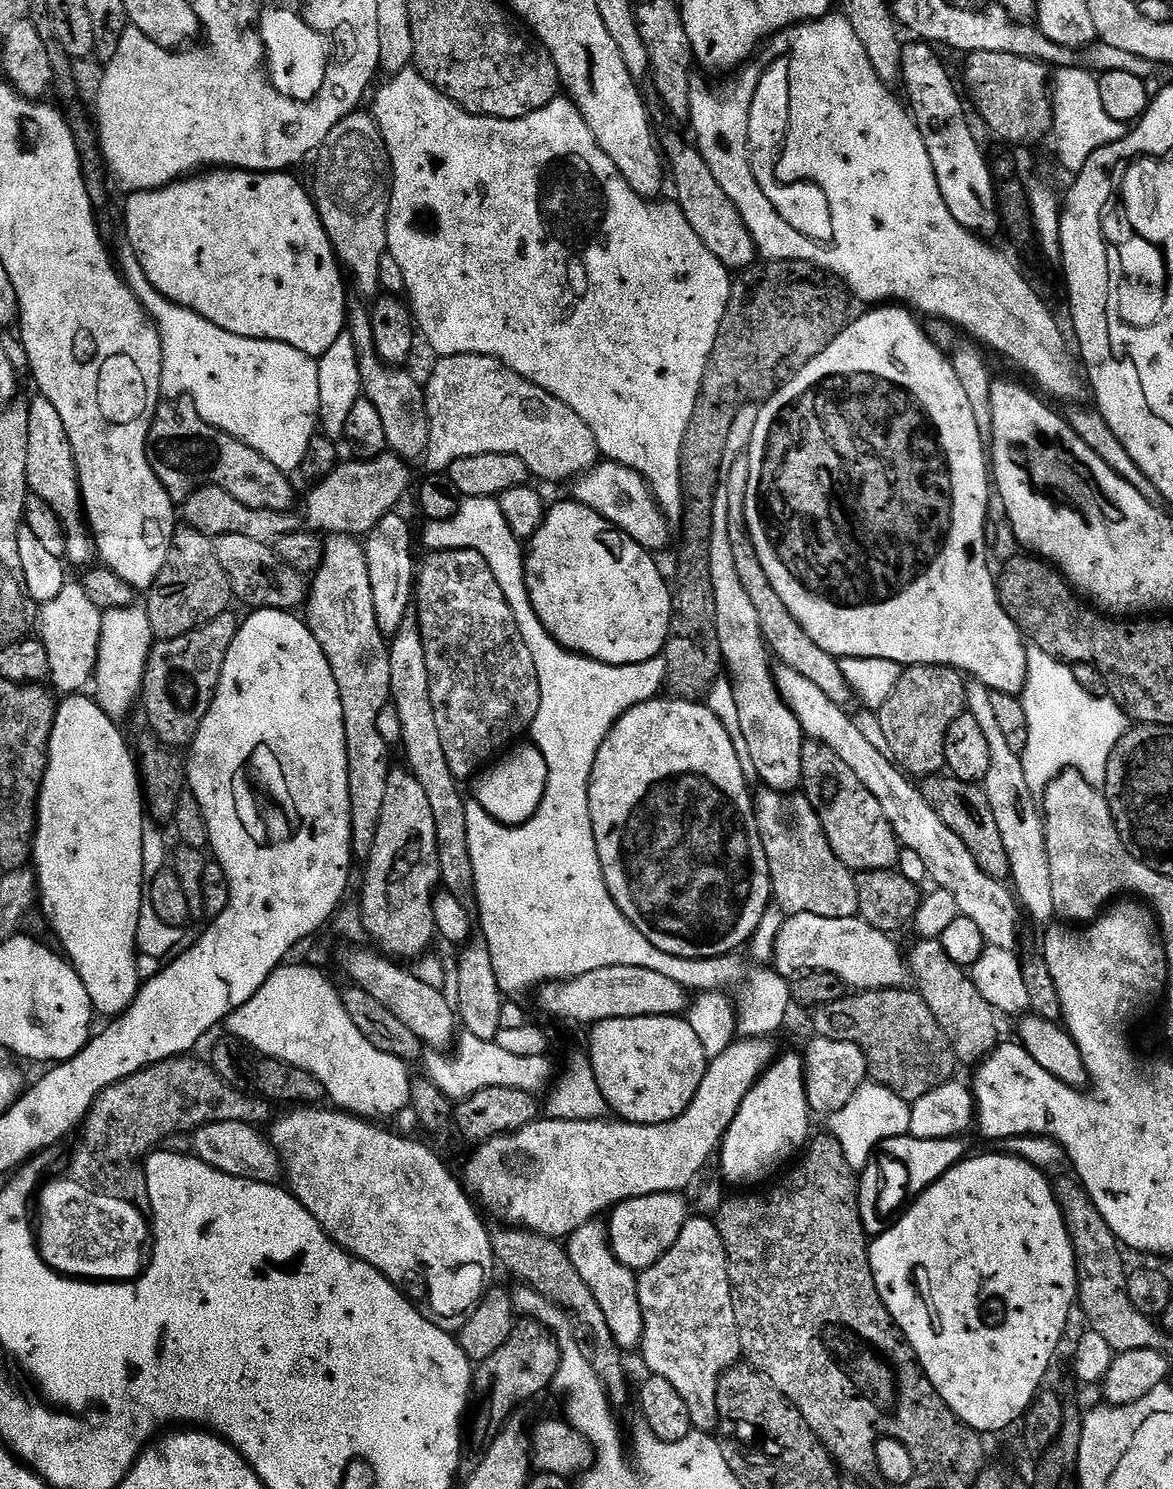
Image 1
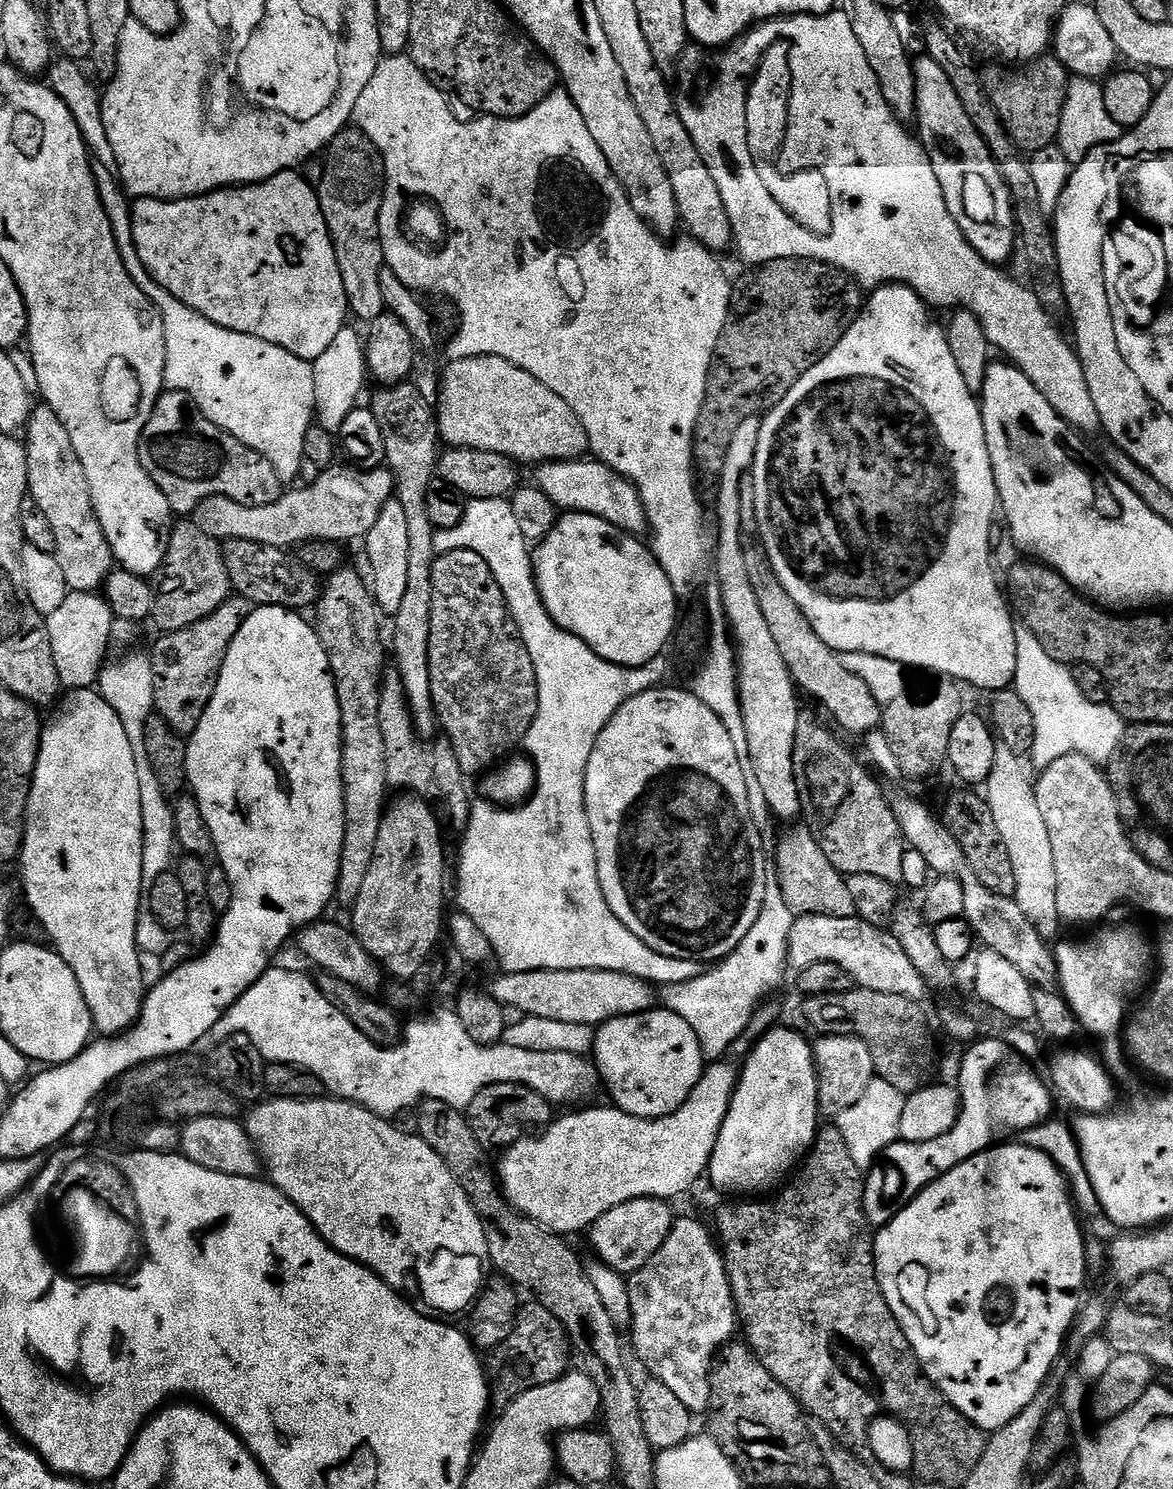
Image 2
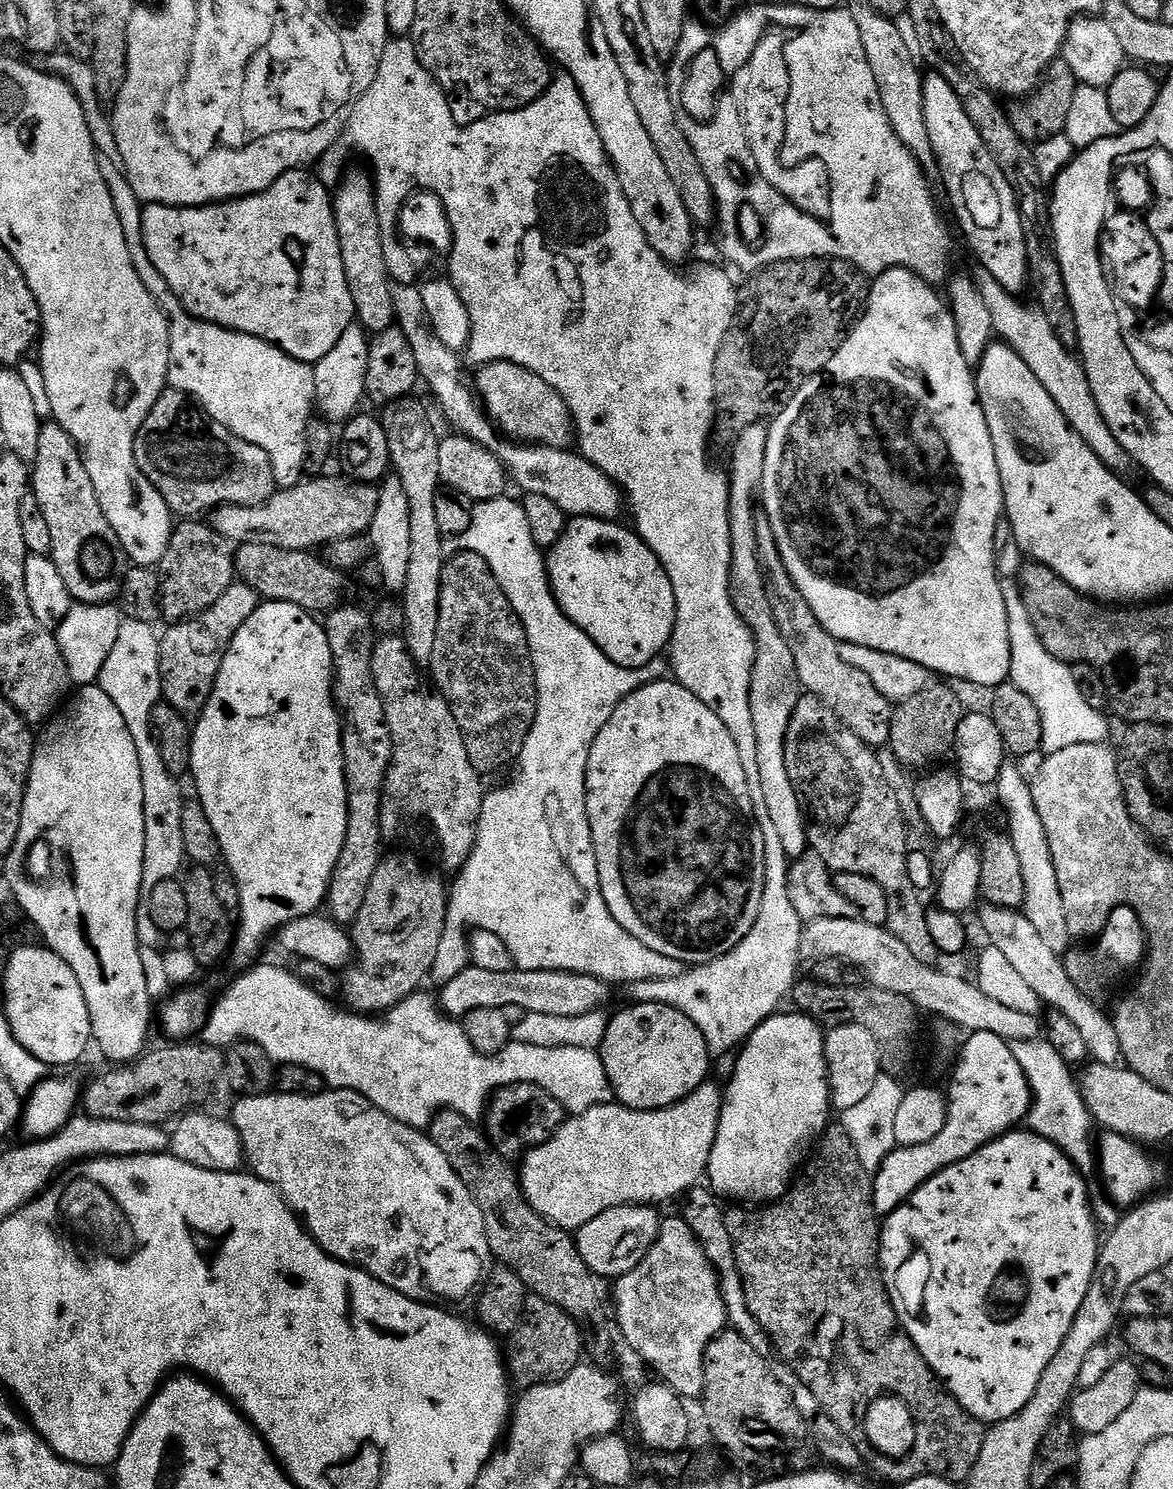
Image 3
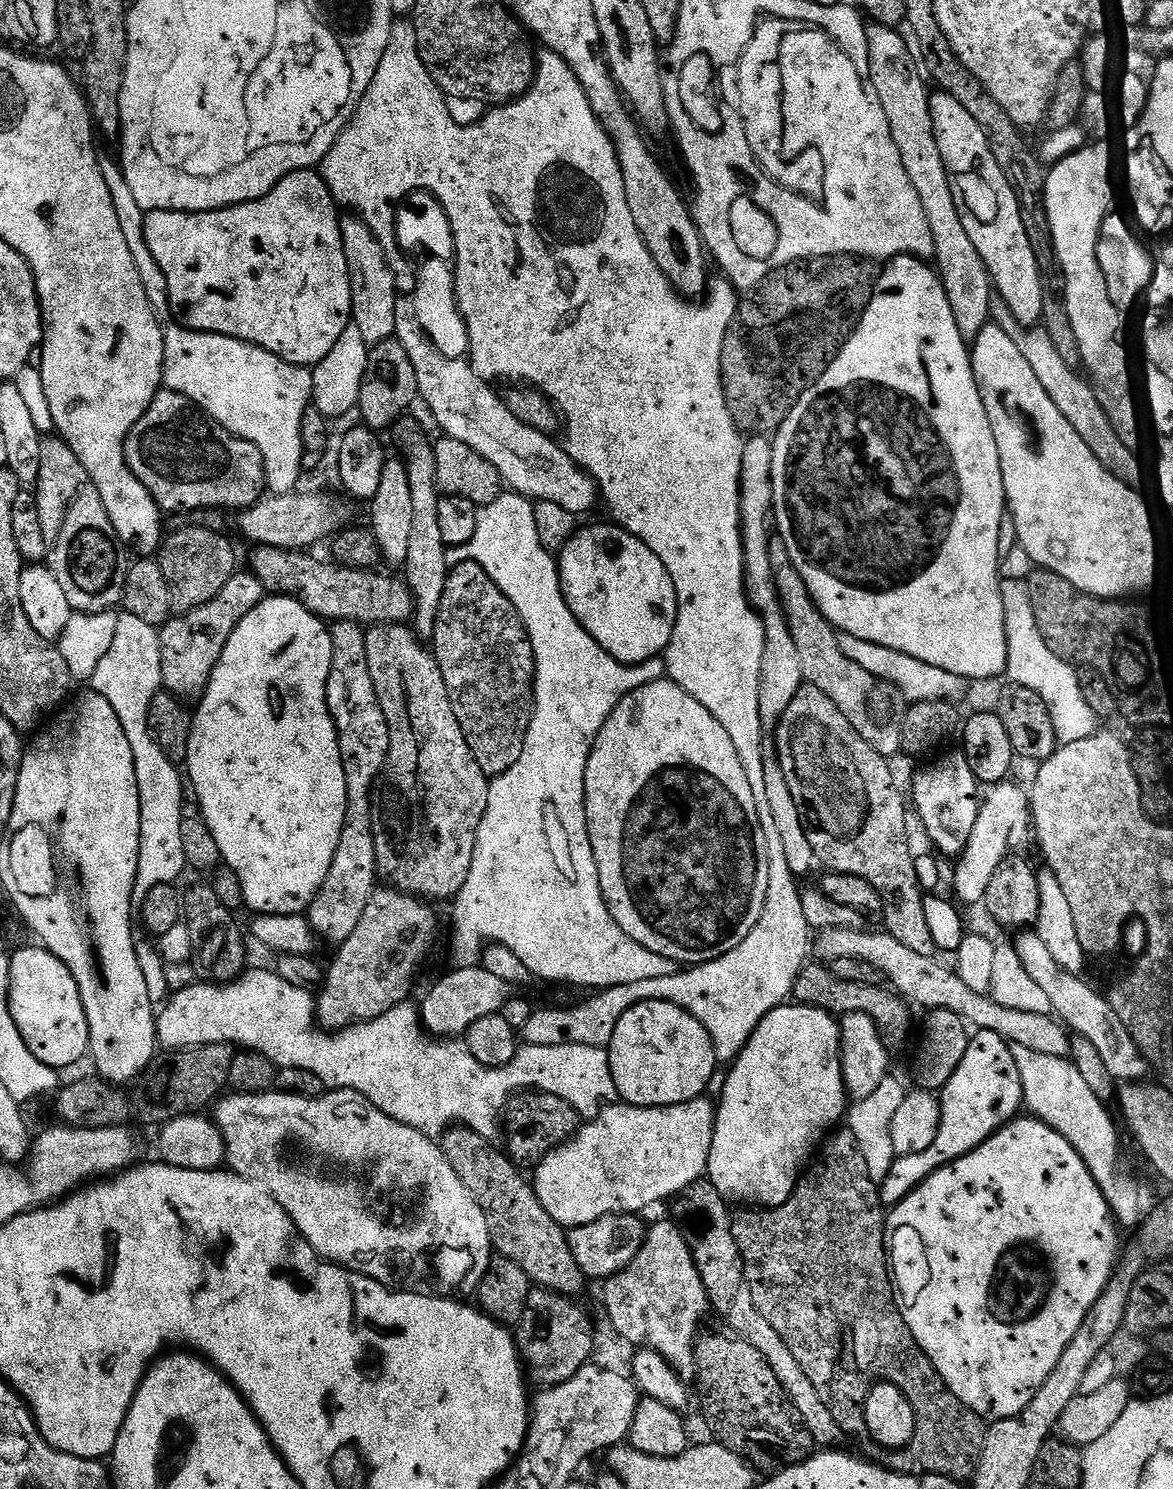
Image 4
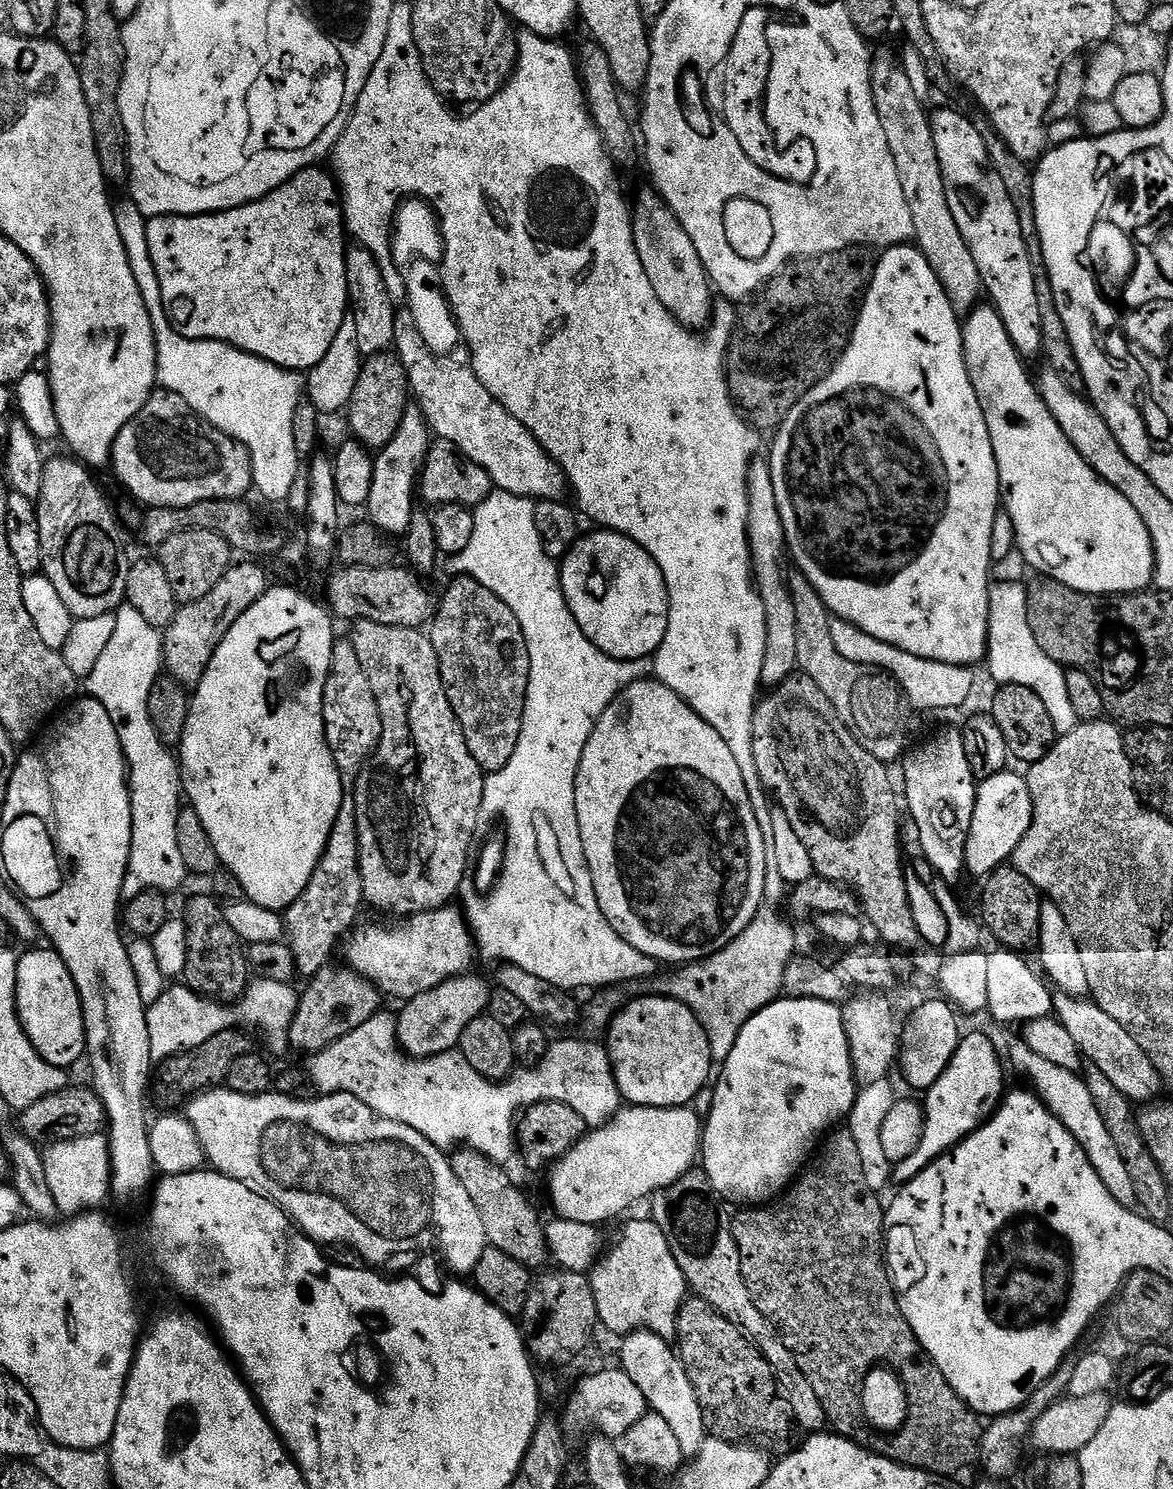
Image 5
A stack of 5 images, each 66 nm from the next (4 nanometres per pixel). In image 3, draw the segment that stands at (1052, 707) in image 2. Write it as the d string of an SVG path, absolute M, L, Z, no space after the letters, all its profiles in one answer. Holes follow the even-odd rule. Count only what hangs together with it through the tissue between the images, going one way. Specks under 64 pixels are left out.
M1027 618L1009 619L1008 640L1012 643L1012 670L1010 682L1022 694L1031 698L1040 711L1044 731L1045 753L1057 752L1075 744L1104 744L1108 736L1108 724L1096 708L1088 705L1088 700L1076 689L1073 669L1064 661L1054 658L1036 637L1034 626Z

